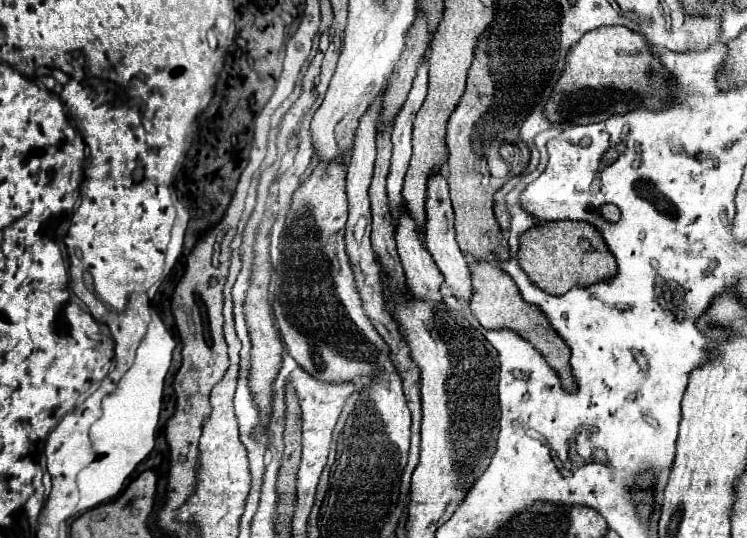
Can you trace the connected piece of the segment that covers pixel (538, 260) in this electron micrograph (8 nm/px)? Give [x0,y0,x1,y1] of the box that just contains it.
[519,222,615,296]

